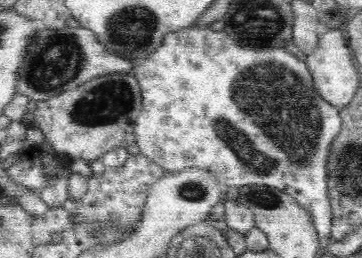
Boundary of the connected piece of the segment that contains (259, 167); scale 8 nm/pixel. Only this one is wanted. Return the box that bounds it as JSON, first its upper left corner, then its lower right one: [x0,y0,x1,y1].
[128,25,342,241]

